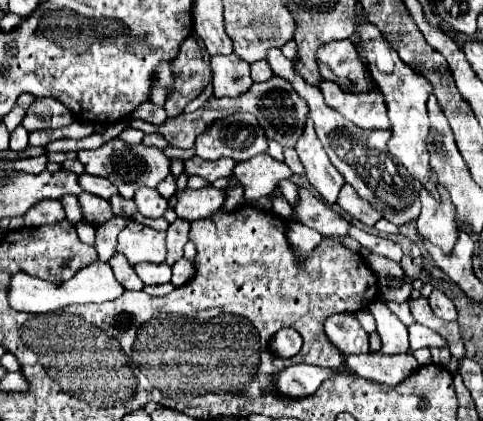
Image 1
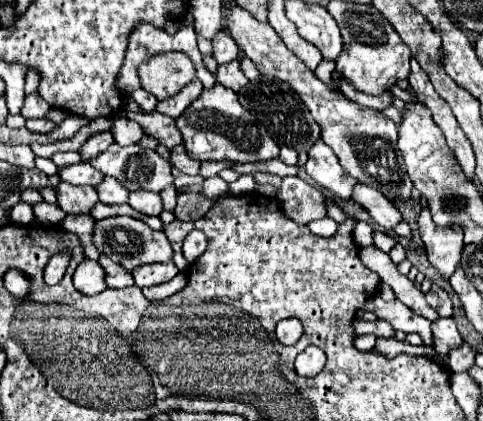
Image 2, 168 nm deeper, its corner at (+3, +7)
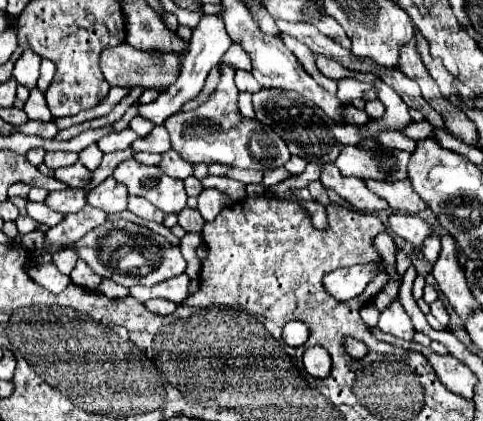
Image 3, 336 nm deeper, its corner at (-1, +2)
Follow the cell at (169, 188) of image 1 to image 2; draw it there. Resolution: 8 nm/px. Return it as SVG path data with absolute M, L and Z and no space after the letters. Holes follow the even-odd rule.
M168 184L162 192L160 192L160 198L164 202L164 210L174 210L176 206L176 196L178 196L178 190L174 188L174 184Z

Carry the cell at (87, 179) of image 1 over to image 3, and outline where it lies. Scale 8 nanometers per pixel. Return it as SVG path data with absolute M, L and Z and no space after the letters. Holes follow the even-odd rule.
M76 161L74 165L70 167L62 167L62 169L56 169L54 171L54 177L66 185L70 185L72 189L80 189L80 185L86 185L90 181L90 171L80 163Z

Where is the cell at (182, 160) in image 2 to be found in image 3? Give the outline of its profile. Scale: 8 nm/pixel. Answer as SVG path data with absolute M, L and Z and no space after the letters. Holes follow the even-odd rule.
M166 151L162 153L162 161L158 163L158 167L168 175L168 177L174 177L174 179L186 179L192 175L192 165L188 165L176 151Z

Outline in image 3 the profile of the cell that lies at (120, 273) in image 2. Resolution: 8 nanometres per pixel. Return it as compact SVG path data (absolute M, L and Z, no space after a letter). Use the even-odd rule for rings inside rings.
M104 279L104 281L100 283L98 291L100 291L102 295L106 295L106 297L112 297L112 299L116 299L116 297L126 297L126 295L128 295L128 289L122 287L122 285L116 285L112 279Z

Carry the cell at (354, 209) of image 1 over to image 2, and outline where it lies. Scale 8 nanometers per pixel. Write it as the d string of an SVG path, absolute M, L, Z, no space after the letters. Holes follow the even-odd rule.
M364 184L354 186L352 202L360 204L372 216L372 220L384 230L392 230L398 222L402 222L402 216L396 210L396 206L382 192L374 188L368 188Z

